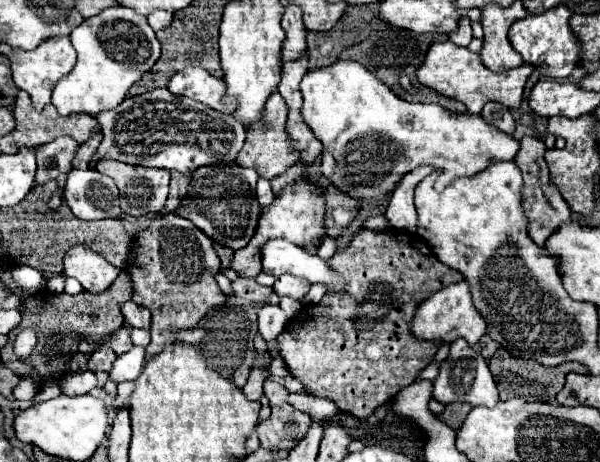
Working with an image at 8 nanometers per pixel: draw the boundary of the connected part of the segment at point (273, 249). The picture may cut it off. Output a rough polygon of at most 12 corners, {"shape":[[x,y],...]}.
{"shape":[[281,238],[261,246],[263,272],[293,274],[343,292],[341,276],[319,256]]}

